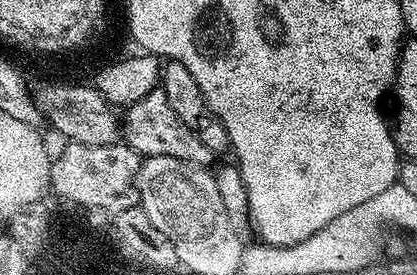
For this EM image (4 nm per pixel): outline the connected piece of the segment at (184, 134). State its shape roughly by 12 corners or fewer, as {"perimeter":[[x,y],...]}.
{"perimeter":[[162,87],[125,109],[139,156],[210,166],[216,154],[168,106]]}

